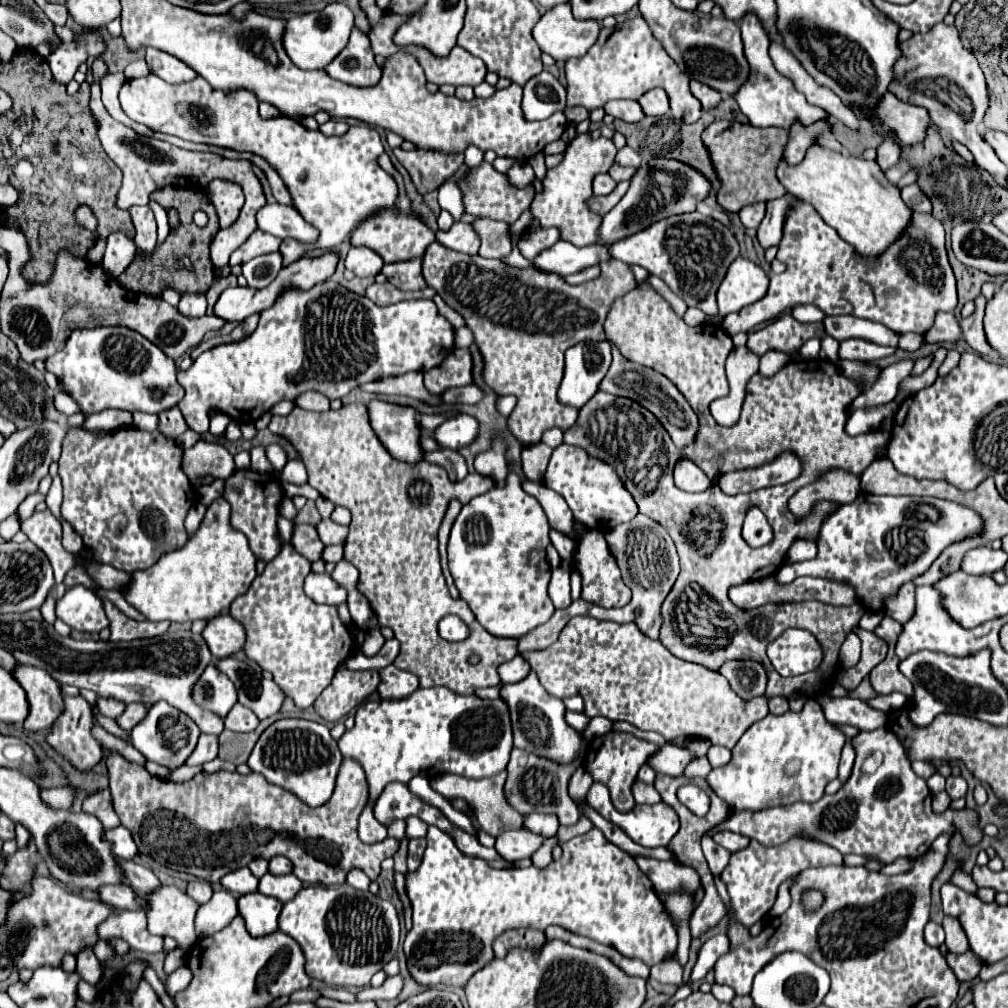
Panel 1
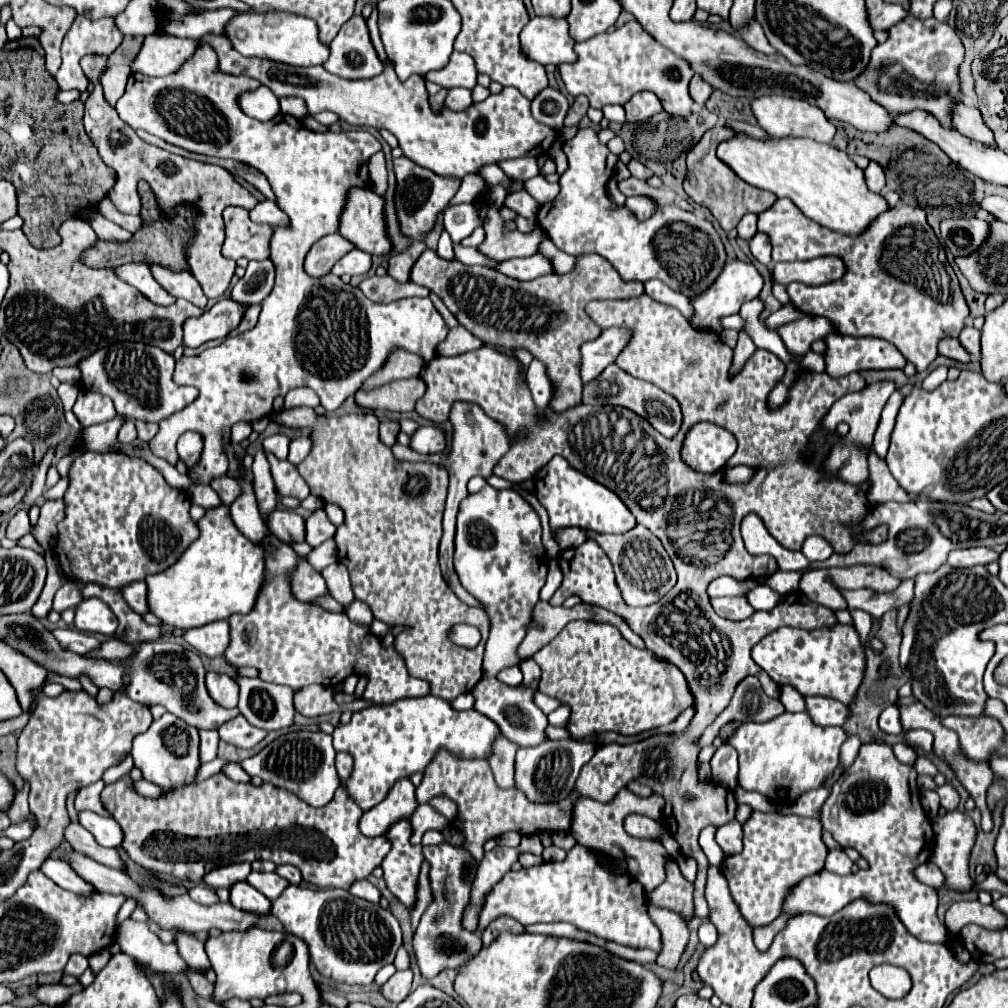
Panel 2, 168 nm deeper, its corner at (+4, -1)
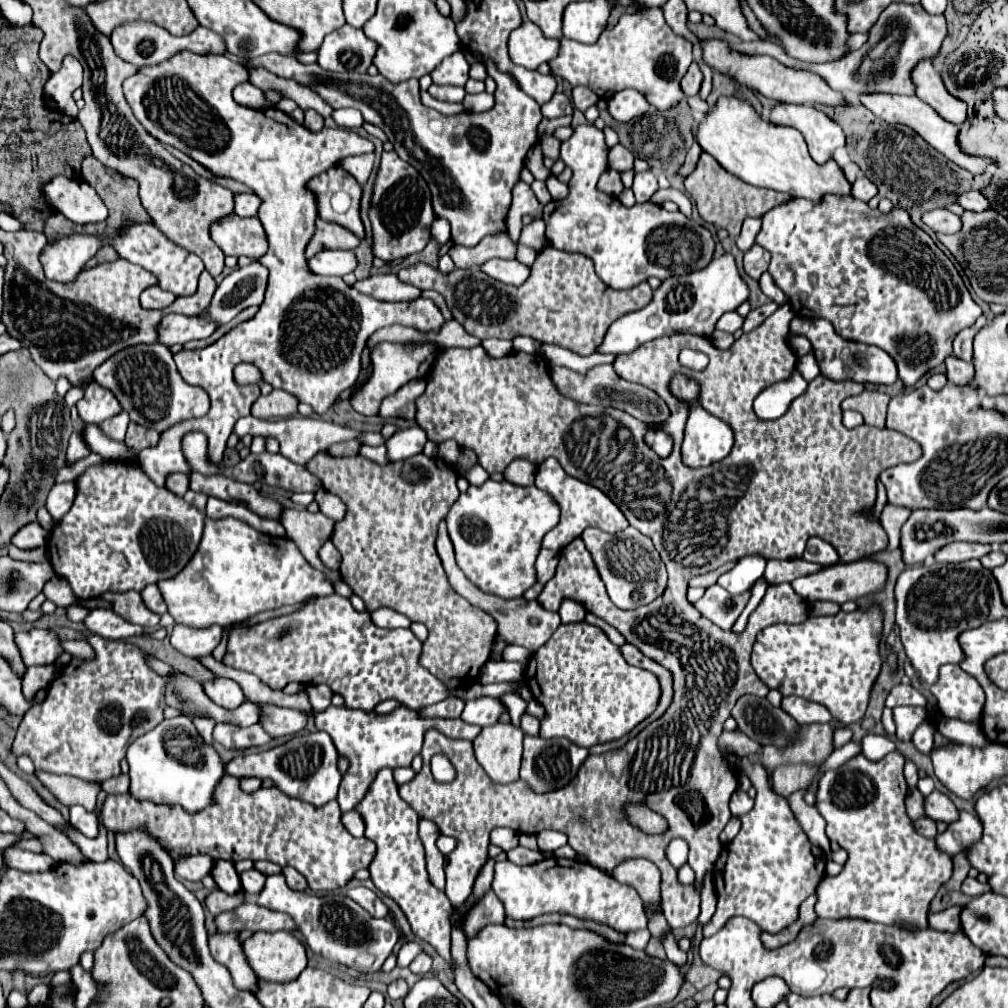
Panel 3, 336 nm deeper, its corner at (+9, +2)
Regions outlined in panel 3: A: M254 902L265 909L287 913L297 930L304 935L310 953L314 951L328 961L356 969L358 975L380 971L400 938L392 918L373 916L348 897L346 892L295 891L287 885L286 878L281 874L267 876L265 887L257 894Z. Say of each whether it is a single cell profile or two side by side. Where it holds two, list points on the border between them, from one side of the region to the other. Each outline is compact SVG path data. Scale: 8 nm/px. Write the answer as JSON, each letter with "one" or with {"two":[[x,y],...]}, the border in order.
{"A":"one"}

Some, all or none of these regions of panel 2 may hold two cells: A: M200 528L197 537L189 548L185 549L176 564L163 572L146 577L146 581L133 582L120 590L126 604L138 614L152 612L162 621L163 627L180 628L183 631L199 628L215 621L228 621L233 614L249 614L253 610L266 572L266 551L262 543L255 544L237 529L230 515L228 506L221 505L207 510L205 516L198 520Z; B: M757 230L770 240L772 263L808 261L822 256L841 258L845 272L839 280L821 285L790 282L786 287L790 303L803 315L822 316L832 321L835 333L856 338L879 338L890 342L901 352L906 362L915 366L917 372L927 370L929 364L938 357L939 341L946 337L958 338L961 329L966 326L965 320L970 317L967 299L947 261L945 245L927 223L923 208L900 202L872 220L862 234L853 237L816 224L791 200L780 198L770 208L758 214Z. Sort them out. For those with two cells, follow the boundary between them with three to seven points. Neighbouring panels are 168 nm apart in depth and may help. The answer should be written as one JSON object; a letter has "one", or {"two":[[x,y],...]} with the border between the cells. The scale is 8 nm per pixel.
{"A":{"two":[[146,581],[146,598],[150,611]]},"B":"one"}

